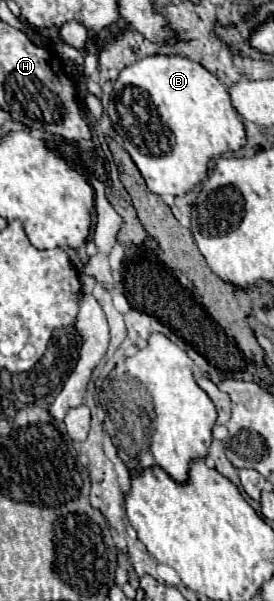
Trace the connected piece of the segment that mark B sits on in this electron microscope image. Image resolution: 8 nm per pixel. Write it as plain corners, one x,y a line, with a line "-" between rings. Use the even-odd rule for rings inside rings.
151,55
139,59
131,67
125,67
113,85
107,113
113,121
115,133
123,139
123,147
141,171
147,187
157,195
185,195
205,177
207,165
213,157
245,145
243,121
231,105
227,87
219,83
219,79
215,79
215,75
211,75
201,63
181,55

